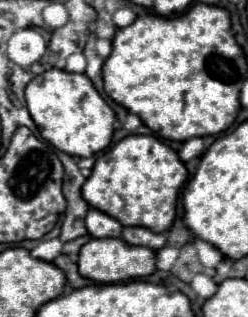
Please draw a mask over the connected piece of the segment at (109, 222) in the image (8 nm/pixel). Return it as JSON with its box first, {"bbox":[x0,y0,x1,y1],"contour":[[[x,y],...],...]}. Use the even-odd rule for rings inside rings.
{"bbox":[85,210,123,238],"contour":[[[89,210],[85,224],[93,238],[119,238],[121,230],[123,230],[123,226],[115,218],[111,218],[99,210]]]}

